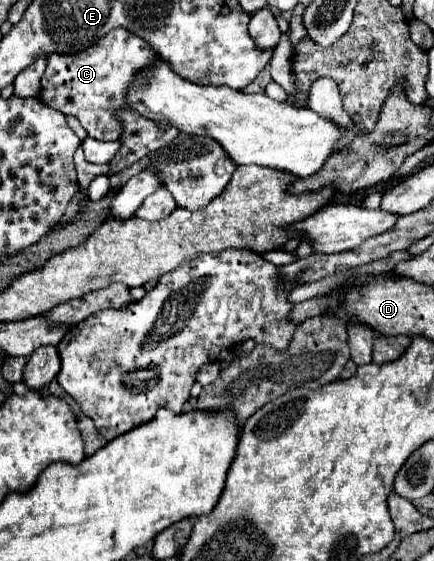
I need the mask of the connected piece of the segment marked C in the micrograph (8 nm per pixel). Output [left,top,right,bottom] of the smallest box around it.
[38,29,158,141]

